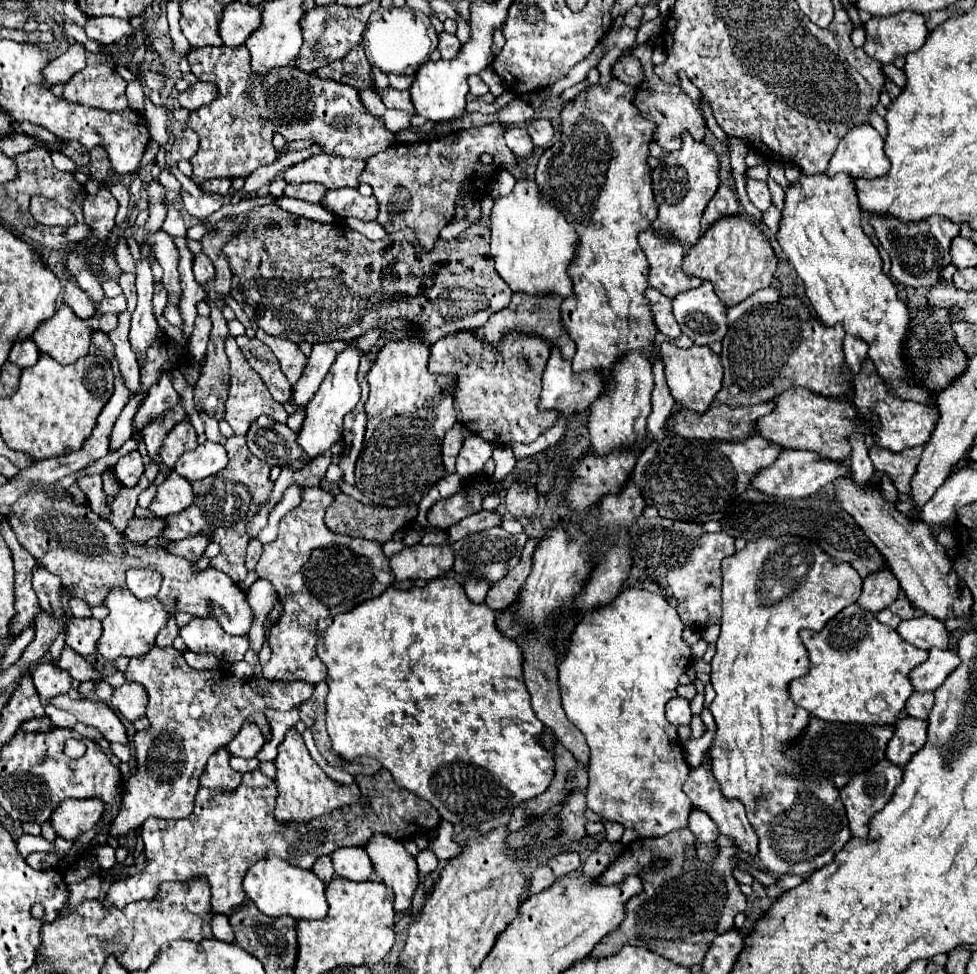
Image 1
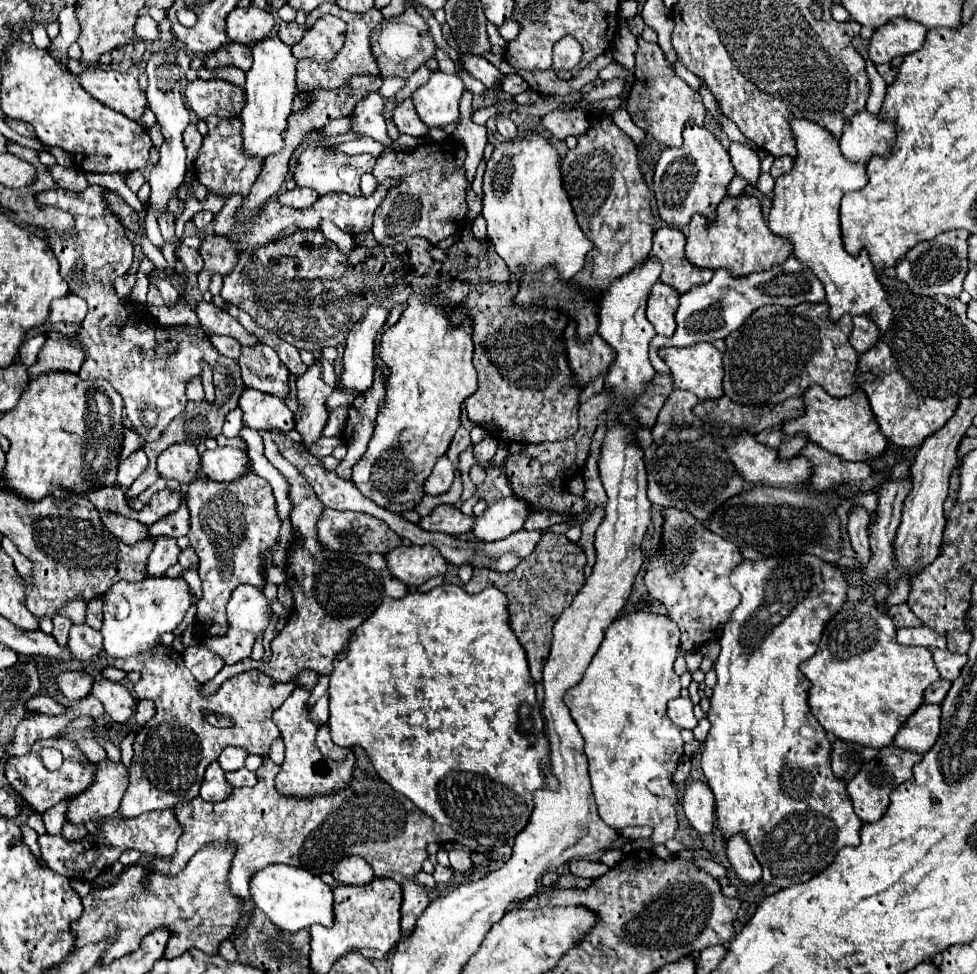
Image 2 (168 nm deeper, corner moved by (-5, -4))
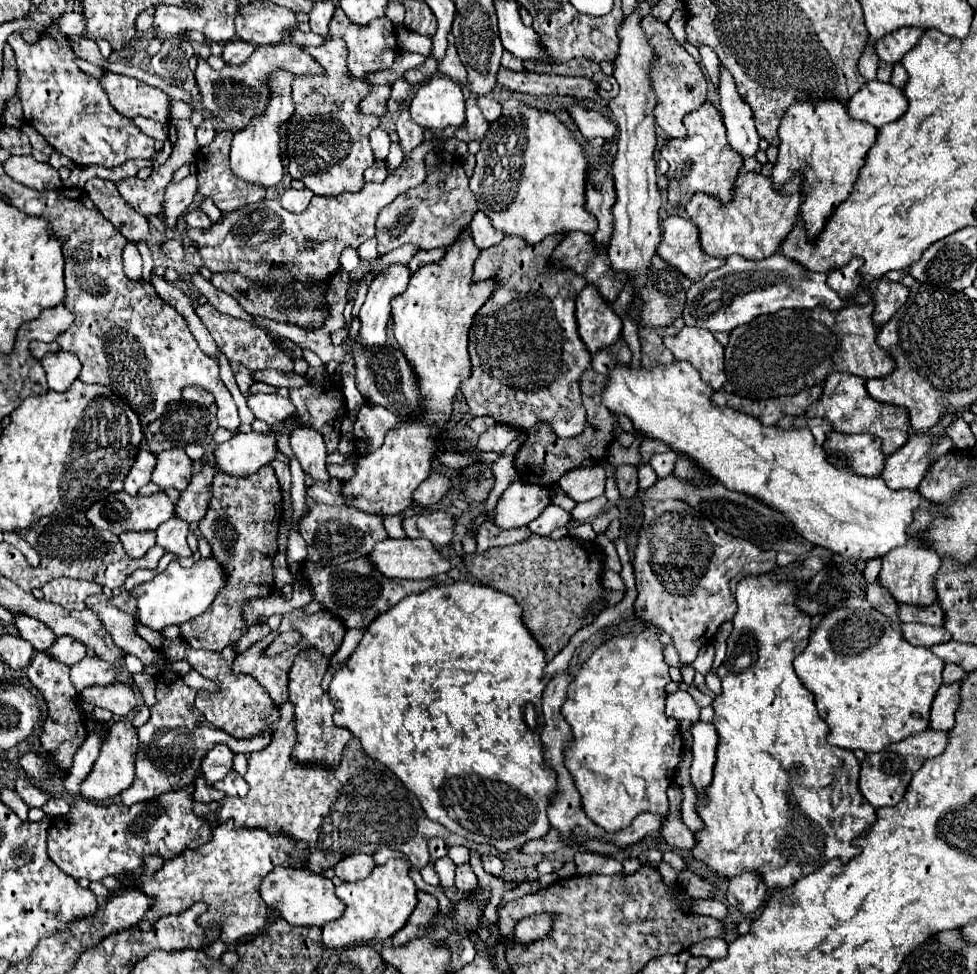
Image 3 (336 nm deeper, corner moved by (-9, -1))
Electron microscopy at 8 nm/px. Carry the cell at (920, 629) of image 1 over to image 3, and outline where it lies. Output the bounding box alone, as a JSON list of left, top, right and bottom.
[901,624,951,646]

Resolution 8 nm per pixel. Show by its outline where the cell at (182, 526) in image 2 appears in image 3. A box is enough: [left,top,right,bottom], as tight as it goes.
[175,464,217,524]

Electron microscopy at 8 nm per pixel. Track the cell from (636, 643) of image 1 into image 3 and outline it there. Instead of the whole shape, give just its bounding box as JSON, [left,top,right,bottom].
[561,626,683,832]

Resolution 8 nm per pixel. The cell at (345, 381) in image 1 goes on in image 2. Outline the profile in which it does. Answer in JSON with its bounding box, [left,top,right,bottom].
[339,305,389,393]

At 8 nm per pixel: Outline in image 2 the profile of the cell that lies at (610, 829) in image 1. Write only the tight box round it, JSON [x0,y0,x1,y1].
[601,849,625,867]

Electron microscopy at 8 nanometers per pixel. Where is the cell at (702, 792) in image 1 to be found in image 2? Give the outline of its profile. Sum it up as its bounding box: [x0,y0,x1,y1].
[727,835,761,887]

